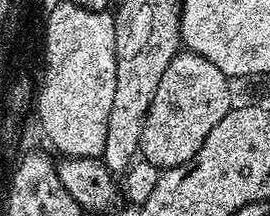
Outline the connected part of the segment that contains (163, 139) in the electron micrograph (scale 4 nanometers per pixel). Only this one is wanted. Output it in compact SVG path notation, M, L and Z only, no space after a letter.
M180 52L164 68L164 76L160 76L160 84L156 84L156 94L152 96L152 104L146 113L144 128L140 132L138 149L141 157L159 171L184 164L196 156L200 144L224 120L224 116L232 108L230 102L231 79L227 78L212 60L204 60L204 56Z

